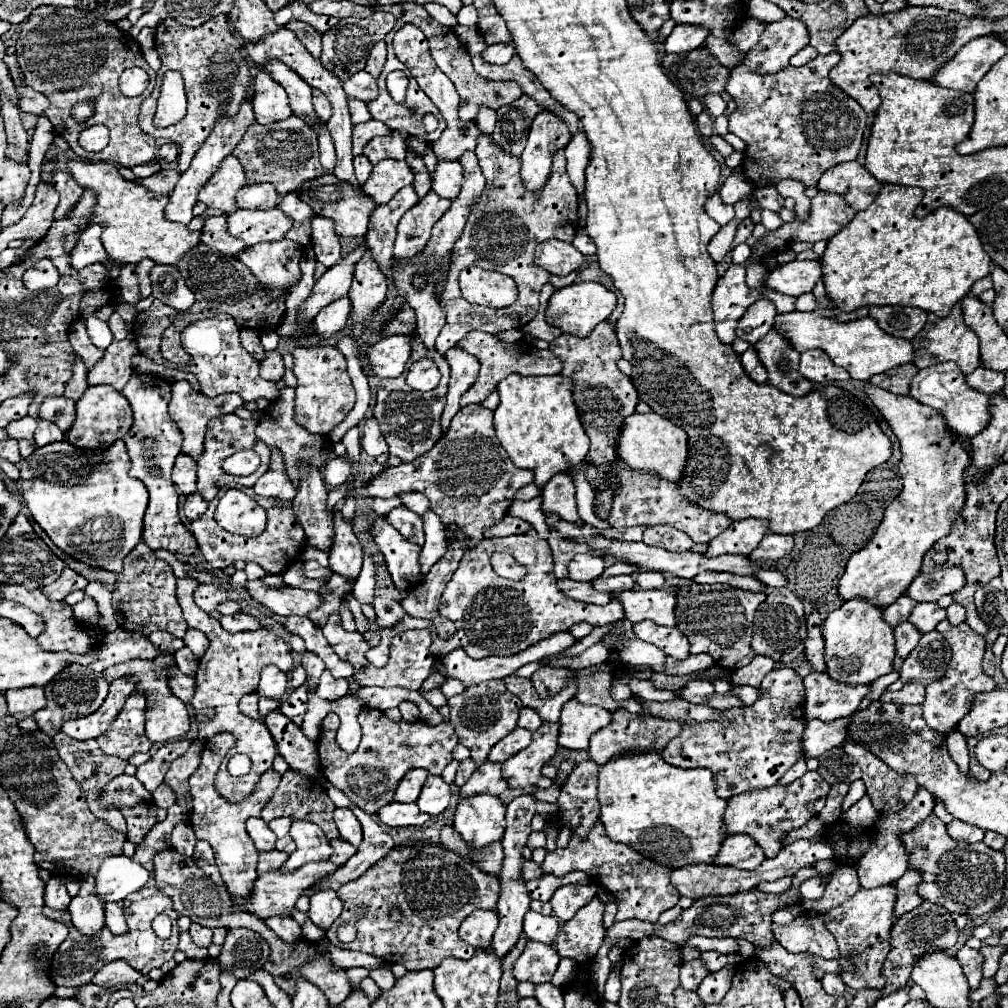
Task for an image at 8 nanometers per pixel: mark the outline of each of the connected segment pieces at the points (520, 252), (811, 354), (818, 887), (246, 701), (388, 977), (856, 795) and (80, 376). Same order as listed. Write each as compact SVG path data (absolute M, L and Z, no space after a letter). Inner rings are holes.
M479 134L475 154L479 158L481 170L485 172L487 186L485 186L485 194L481 196L481 202L477 204L477 214L475 212L469 214L465 230L453 246L445 292L441 294L441 308L445 310L447 324L443 326L435 344L439 354L445 354L471 330L497 334L501 330L523 328L525 324L529 324L539 310L539 292L547 282L547 276L545 276L547 272L535 266L533 262L533 250L539 242L549 238L573 240L573 234L577 230L577 220L579 220L577 218L579 198L565 172L563 148L555 152L551 174L545 186L537 192L527 190L525 182L521 180L521 158L497 146L491 134ZM463 266L481 266L485 270L499 270L501 274L513 276L519 288L517 302L505 308L485 308L485 306L469 304L461 296L459 282L457 282Z
M807 350L801 354L801 364L799 364L799 372L815 382L815 384L821 384L821 382L833 382L833 380L847 380L849 378L849 372L841 366L835 366L831 362L831 358L823 352L823 350Z
M817 878L817 880L809 880L809 882L803 882L801 886L801 896L803 898L811 898L811 900L819 900L823 896L823 890L825 890L825 880L823 878Z
M255 692L253 694L245 694L241 698L241 712L251 716L251 718L255 718L255 720L259 720L259 722L263 722L263 718L259 718L259 712L257 712L257 700L259 700L259 696Z
M379 968L379 970L371 970L369 976L373 978L373 981L377 984L381 991L387 991L391 989L391 986L395 984L395 978L391 974L389 968Z
M855 780L855 782L849 786L849 794L847 794L845 800L843 800L843 810L847 810L853 802L857 802L863 794L865 794L865 784L863 784L863 780Z
M81 358L75 362L73 372L75 372L75 374L73 374L73 378L69 380L69 384L65 386L65 394L63 394L63 396L71 398L71 400L77 400L77 398L89 388L89 384L87 384L87 368L85 368L85 364L83 364Z

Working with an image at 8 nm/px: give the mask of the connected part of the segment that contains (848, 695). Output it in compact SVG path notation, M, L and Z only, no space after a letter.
M811 672L803 678L805 684L805 716L823 722L833 722L851 716L861 700L869 694L871 684L849 686L835 682L827 672Z

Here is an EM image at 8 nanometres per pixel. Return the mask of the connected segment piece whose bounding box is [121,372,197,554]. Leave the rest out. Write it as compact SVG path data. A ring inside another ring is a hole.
M135 372L121 390L121 394L129 400L133 408L133 426L123 438L133 462L129 474L139 478L149 490L143 540L151 550L165 548L173 554L193 554L197 550L197 540L179 518L179 496L171 480L175 458L181 452L181 430L177 428L167 410L167 404L171 400L171 382Z

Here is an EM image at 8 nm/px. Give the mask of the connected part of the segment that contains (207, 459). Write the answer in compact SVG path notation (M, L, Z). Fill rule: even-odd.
M227 414L225 418L217 418L215 422L209 424L209 430L207 430L207 436L205 436L205 450L203 454L197 458L197 490L199 494L211 502L217 492L231 484L231 482L237 482L241 486L253 486L257 482L257 474L251 474L249 478L243 478L243 476L229 476L227 472L223 472L223 460L229 458L231 454L239 452L239 450L255 450L259 452L261 456L261 466L259 466L259 476L269 468L269 456L271 456L271 448L265 446L265 442L261 442L257 436L255 436L255 428L257 428L257 420L255 418L249 418L249 420L243 420L235 414Z

